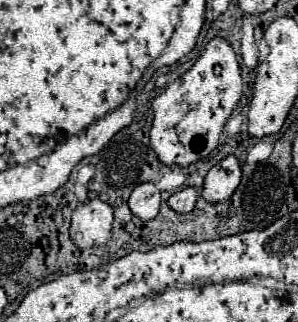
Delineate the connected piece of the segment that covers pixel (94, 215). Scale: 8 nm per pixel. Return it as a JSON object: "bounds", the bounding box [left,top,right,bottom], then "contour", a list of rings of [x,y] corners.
{"bounds":[70,198,112,248],"contour":[[[94,198],[74,210],[70,238],[78,248],[102,246],[110,240],[112,220],[112,206],[102,198]]]}

